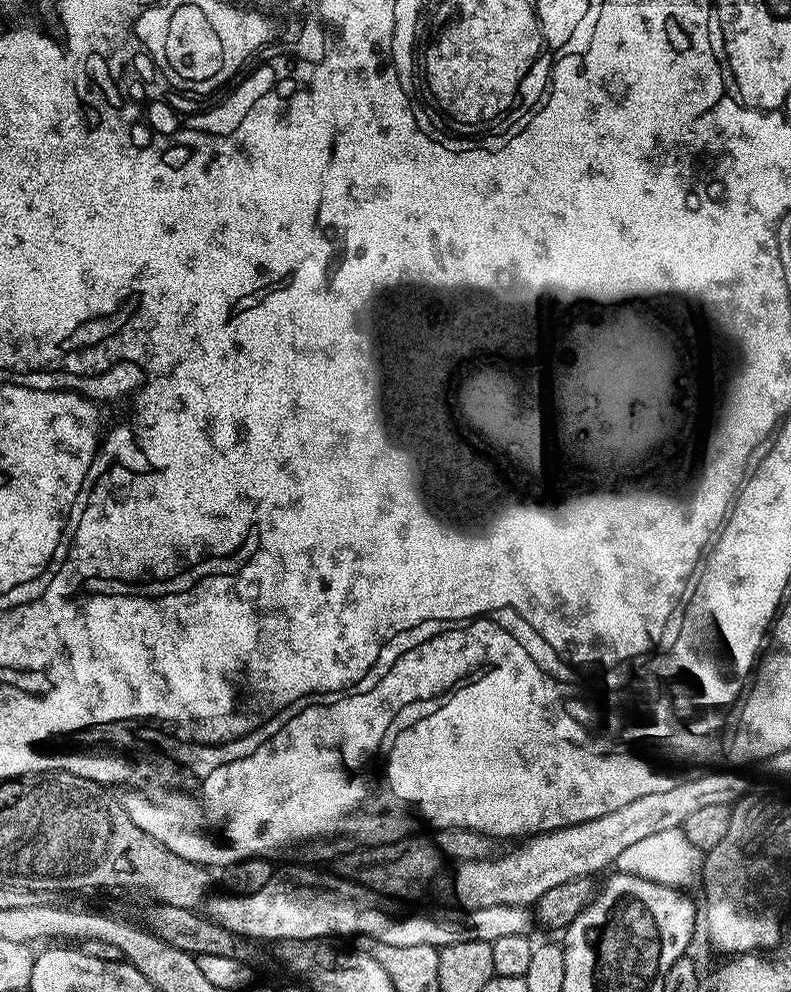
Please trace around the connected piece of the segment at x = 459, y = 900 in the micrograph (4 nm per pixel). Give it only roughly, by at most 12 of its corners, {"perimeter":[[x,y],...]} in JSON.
{"perimeter":[[704,770],[517,852],[457,863],[462,908],[535,905],[634,842],[737,804],[740,770]]}

